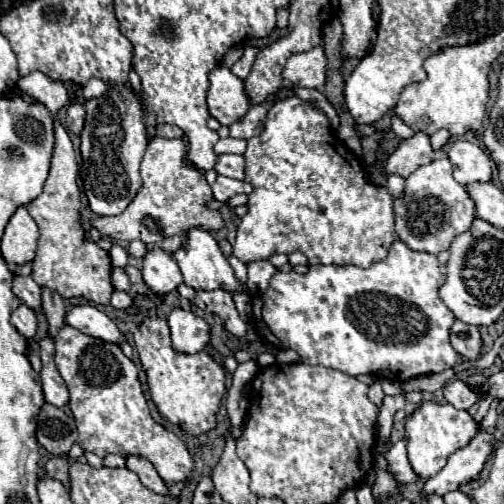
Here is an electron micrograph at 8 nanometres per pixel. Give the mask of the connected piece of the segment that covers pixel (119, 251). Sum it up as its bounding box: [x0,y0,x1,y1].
[109,247,127,269]

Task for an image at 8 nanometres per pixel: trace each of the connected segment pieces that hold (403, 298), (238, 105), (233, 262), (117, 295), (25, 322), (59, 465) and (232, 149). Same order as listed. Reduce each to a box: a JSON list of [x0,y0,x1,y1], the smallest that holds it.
[[253,239,459,383],[207,65,251,125],[229,257,247,283],[111,291,131,309],[11,305,37,339],[41,457,69,487],[215,137,247,155]]

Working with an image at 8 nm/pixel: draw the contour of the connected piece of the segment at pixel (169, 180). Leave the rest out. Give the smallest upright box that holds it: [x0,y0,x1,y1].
[93,137,223,255]

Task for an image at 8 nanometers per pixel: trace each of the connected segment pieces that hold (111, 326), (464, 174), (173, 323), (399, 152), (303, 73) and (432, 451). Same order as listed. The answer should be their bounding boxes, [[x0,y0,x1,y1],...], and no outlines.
[[65,305,125,345],[447,139,491,187],[167,309,209,353],[387,133,433,177],[281,47,325,87],[407,401,479,481]]

